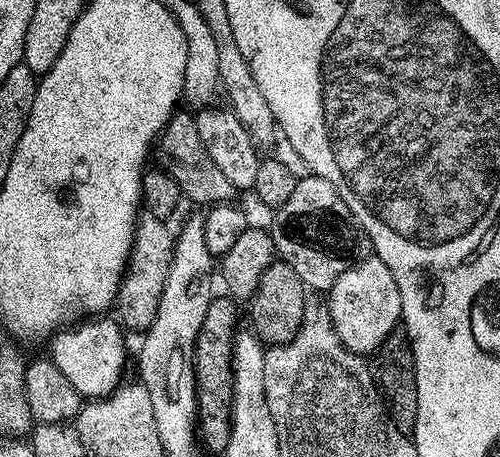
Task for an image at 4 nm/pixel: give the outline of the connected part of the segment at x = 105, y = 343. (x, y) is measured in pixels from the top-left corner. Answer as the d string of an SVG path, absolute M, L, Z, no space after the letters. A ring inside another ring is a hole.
M100 315L95 319L81 320L71 327L61 328L50 341L50 346L52 345L50 360L58 367L58 371L62 371L62 375L66 375L66 379L70 379L70 384L74 387L74 391L78 391L81 398L84 399L108 397L125 380L124 364L127 361L129 364L130 361L130 353L128 357L128 349L124 346L126 333L119 320L109 317L108 315Z

